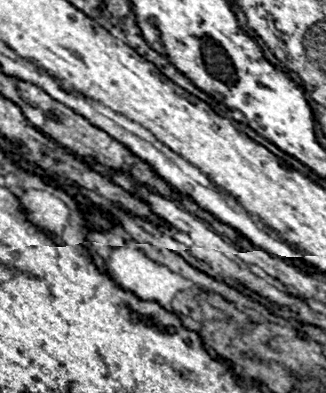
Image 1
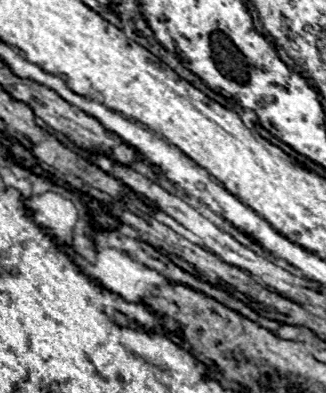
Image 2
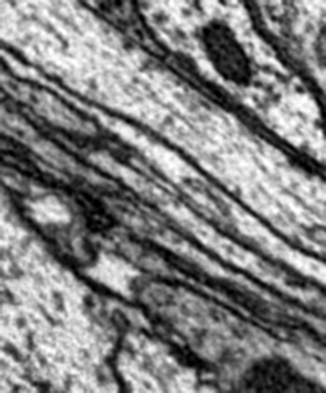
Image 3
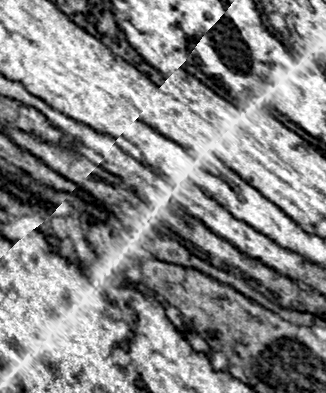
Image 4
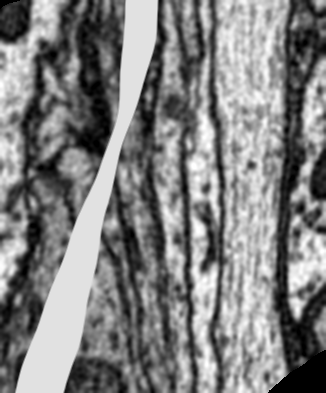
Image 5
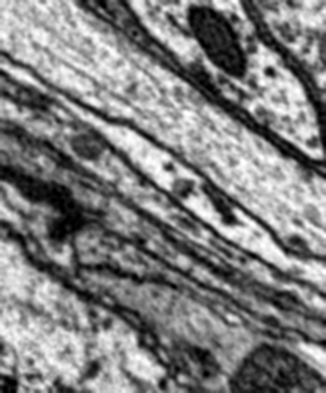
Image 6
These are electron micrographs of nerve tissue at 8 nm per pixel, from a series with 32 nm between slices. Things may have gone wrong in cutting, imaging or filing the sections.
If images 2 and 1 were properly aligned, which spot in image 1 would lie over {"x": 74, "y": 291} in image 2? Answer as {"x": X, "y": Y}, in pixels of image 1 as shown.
{"x": 87, "y": 291}

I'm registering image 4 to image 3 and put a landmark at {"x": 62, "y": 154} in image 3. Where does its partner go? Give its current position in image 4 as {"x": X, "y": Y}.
{"x": 47, "y": 170}

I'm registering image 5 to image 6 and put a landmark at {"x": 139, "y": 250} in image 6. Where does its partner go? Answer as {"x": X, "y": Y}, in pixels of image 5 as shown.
{"x": 115, "y": 207}

